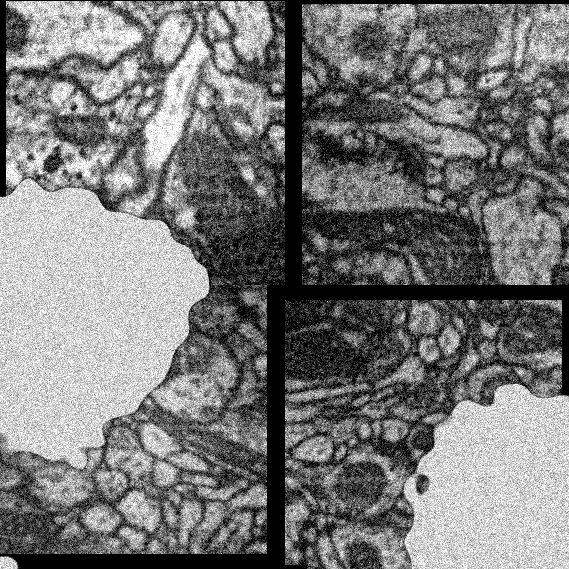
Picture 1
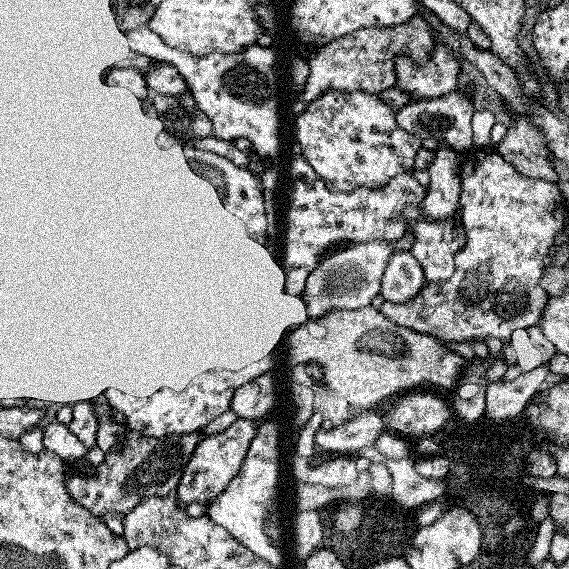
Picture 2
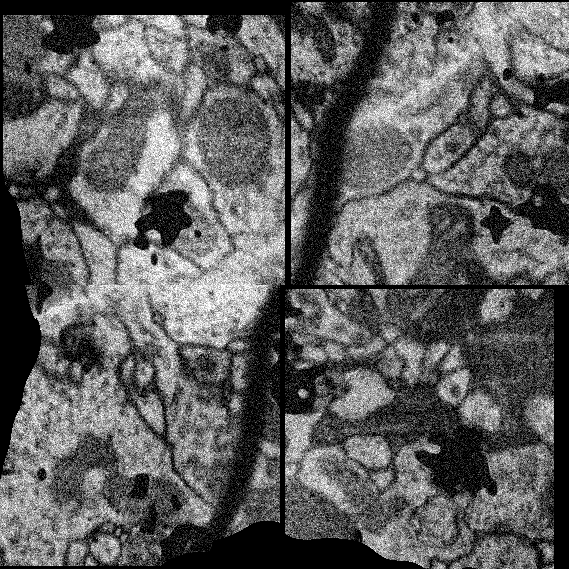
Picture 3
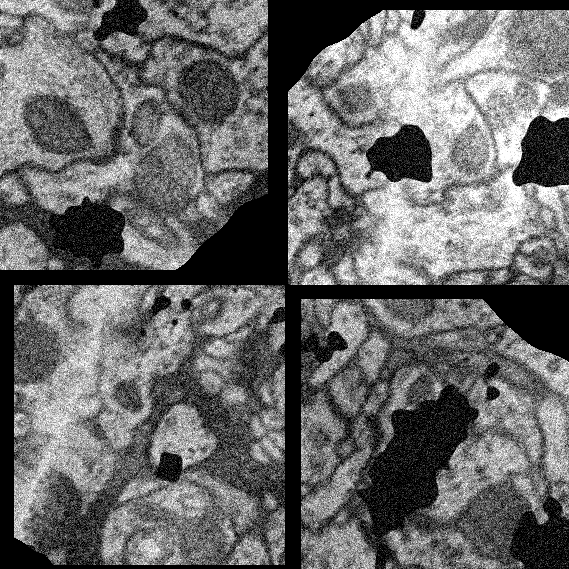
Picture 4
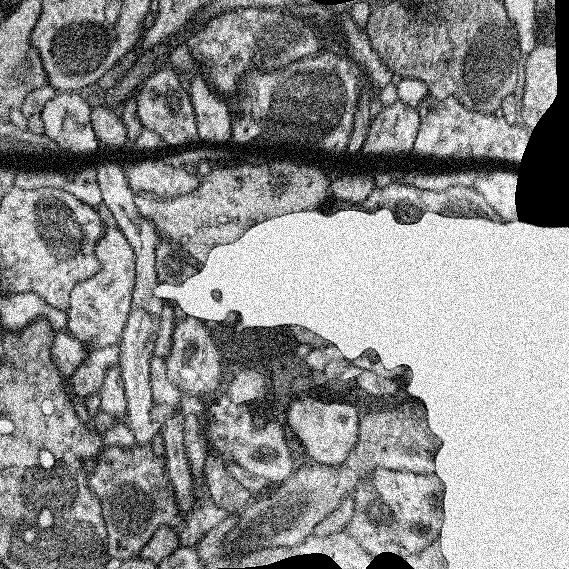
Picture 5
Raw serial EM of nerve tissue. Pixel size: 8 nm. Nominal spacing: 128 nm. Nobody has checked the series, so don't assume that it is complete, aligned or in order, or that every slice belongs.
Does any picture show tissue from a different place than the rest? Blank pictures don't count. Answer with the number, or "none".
1

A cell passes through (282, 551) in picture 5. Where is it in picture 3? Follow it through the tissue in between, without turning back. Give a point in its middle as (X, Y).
(526, 491)

